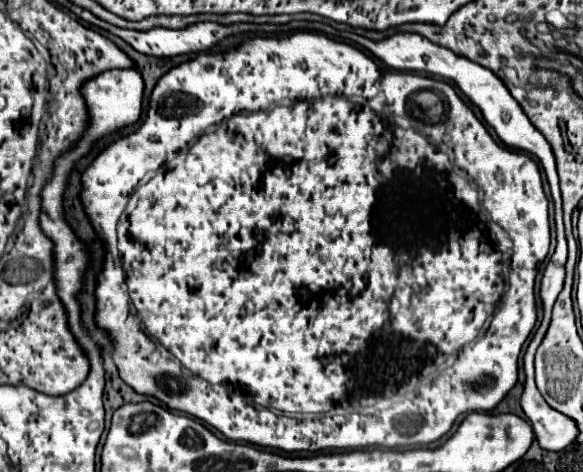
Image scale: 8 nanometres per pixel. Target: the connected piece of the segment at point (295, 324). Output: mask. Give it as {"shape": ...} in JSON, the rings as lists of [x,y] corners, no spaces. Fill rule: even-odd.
{"shape":[[[296,31],[296,33],[286,35],[286,37],[252,37],[252,39],[244,39],[236,49],[230,49],[230,51],[224,51],[224,53],[200,53],[198,57],[188,59],[188,61],[180,63],[178,67],[170,69],[168,73],[164,73],[164,75],[158,79],[156,87],[152,89],[152,93],[150,93],[150,97],[148,97],[148,109],[146,109],[146,117],[144,117],[142,125],[140,125],[136,131],[132,131],[132,133],[128,133],[128,135],[124,135],[124,137],[112,141],[108,147],[104,147],[104,149],[96,155],[96,159],[84,169],[84,173],[82,173],[80,199],[82,199],[82,207],[84,207],[84,211],[86,211],[86,217],[88,217],[90,221],[94,221],[96,217],[112,217],[112,229],[106,227],[104,231],[98,231],[98,235],[100,235],[102,241],[106,243],[106,255],[104,255],[104,265],[102,265],[102,269],[100,269],[98,275],[96,275],[96,291],[94,291],[96,311],[94,311],[94,319],[96,319],[96,325],[102,327],[102,329],[108,333],[108,337],[110,337],[110,341],[112,341],[112,345],[114,345],[112,359],[114,359],[114,363],[116,363],[116,367],[118,367],[120,379],[122,379],[126,385],[130,385],[130,387],[132,387],[136,393],[140,393],[140,395],[156,397],[156,399],[162,401],[168,409],[188,413],[188,415],[192,415],[192,417],[196,417],[196,419],[200,419],[200,421],[204,421],[204,423],[208,423],[210,427],[218,429],[218,431],[220,431],[226,439],[230,439],[230,441],[246,441],[246,443],[252,443],[252,445],[270,447],[270,449],[280,449],[280,451],[286,451],[286,453],[298,453],[298,451],[310,451],[310,453],[314,453],[314,451],[330,451],[330,449],[356,451],[356,449],[366,449],[366,447],[396,449],[396,447],[408,447],[408,445],[428,445],[428,443],[434,443],[434,441],[438,441],[440,437],[444,437],[444,435],[450,431],[450,427],[454,425],[454,421],[456,421],[460,415],[464,415],[466,411],[470,411],[470,413],[474,413],[474,411],[492,411],[492,409],[506,397],[506,393],[516,385],[516,381],[518,381],[518,357],[520,357],[520,349],[522,349],[524,341],[528,339],[530,331],[532,331],[534,325],[536,325],[536,295],[534,295],[534,283],[536,283],[538,267],[542,265],[542,261],[546,259],[546,255],[548,255],[548,251],[550,251],[548,199],[546,199],[544,189],[542,189],[542,177],[540,177],[540,169],[538,169],[536,161],[534,161],[532,157],[524,155],[524,153],[516,153],[516,151],[510,151],[510,149],[500,147],[500,145],[490,137],[490,133],[486,131],[486,127],[476,119],[476,115],[472,113],[472,109],[458,97],[458,93],[456,93],[456,91],[452,89],[452,85],[448,85],[446,81],[440,81],[440,79],[434,79],[434,77],[428,77],[428,75],[420,75],[420,73],[392,71],[392,69],[386,71],[386,67],[378,65],[378,63],[376,63],[372,57],[368,57],[368,53],[364,53],[362,49],[358,49],[358,47],[354,47],[354,45],[348,45],[348,43],[343,41],[330,39],[330,37],[324,35],[324,33],[310,33],[310,31]],[[420,89],[428,89],[430,93],[434,93],[434,95],[440,99],[440,105],[436,105],[436,109],[440,109],[440,111],[432,111],[432,113],[436,113],[434,119],[432,119],[432,115],[430,115],[430,107],[428,107],[428,111],[422,113],[422,111],[418,111],[418,107],[414,105],[414,93],[418,93]],[[378,93],[382,93],[382,95],[386,97],[386,103],[388,103],[388,107],[390,107],[390,111],[392,111],[394,115],[408,117],[408,119],[424,117],[424,121],[418,123],[416,129],[412,129],[412,127],[402,129],[402,127],[398,127],[398,125],[394,125],[394,123],[388,123],[388,119],[382,119],[382,117],[368,105],[368,101],[344,101],[344,97],[352,97],[352,95],[362,95],[364,99],[372,99],[372,97],[376,97]],[[434,141],[444,141],[446,145],[450,145],[450,147],[454,149],[454,155],[456,155],[456,165],[458,165],[460,169],[464,169],[472,179],[466,179],[466,177],[458,175],[458,173],[454,171],[454,165],[450,163],[448,155],[442,153],[442,151],[434,145]],[[292,187],[294,187],[294,189],[300,187],[302,193],[294,193],[292,197],[284,197],[284,199],[290,199],[290,201],[280,201],[278,193],[282,191],[282,193],[288,195],[288,191],[292,191]],[[490,221],[496,221],[497,249],[494,247],[494,241],[490,239],[490,231],[488,231],[488,223],[490,223]],[[512,243],[514,243],[514,255],[512,255],[512,275],[510,275],[509,264],[512,254]],[[509,276],[510,289],[504,293],[504,279],[508,280]],[[126,291],[128,291],[130,301],[132,301],[132,305],[136,307],[136,313],[138,313],[138,317],[142,319],[142,325],[144,325],[144,329],[146,329],[146,333],[148,333],[150,337],[144,333],[144,329],[142,329],[142,325],[140,325],[140,319],[138,319],[138,317],[132,317],[132,315],[128,313]],[[220,385],[224,385],[224,387],[228,387],[228,389],[230,389],[230,385],[232,385],[232,389],[240,389],[240,393],[244,393],[248,401],[244,401],[244,397],[236,397],[236,393],[232,393],[232,389],[228,391],[228,389],[224,389],[224,387],[220,387]],[[419,391],[418,403],[399,405],[402,402],[413,400]],[[372,399],[381,399],[381,409],[364,405],[364,401],[372,401]],[[336,405],[341,405],[342,408],[346,410],[346,413],[344,413],[344,415],[332,415],[332,417],[330,417],[330,415],[328,415],[328,417],[315,417],[312,420],[290,419],[290,417],[286,415],[286,413],[314,413],[314,415],[318,415],[318,413],[326,413],[326,411],[334,409]]]}

